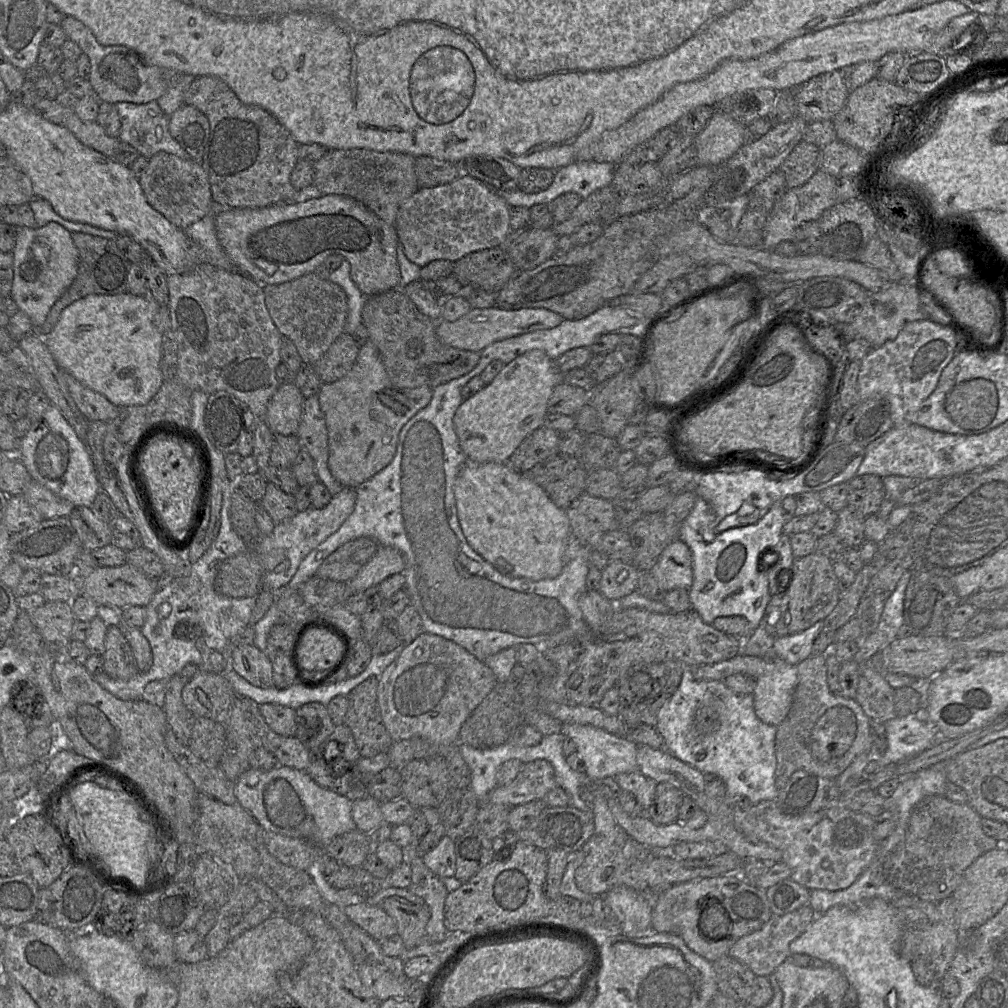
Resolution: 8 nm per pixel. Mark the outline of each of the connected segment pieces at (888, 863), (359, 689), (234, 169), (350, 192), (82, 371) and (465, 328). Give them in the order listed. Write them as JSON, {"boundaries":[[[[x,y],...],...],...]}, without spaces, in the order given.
{"boundaries":[[[[930,795],[915,806],[903,839],[885,857],[882,880],[906,894],[939,903],[955,892],[965,871],[976,859],[998,846],[999,842],[984,832],[982,816],[968,803],[955,803],[944,795]]],[[[376,676],[368,677],[355,686],[347,695],[348,710],[344,724],[350,728],[361,757],[373,757],[379,753],[386,752],[394,742],[381,717],[377,699],[379,678]]],[[[213,76],[196,77],[185,91],[184,103],[197,108],[209,121],[209,135],[202,155],[201,165],[208,174],[212,198],[215,203],[219,203],[224,207],[229,208],[260,208],[273,204],[289,203],[290,200],[292,200],[298,190],[296,190],[291,184],[290,177],[291,172],[298,161],[299,145],[289,131],[270,112],[259,106],[243,103],[225,82]]],[[[353,148],[328,150],[313,163],[313,185],[323,195],[344,195],[362,203],[389,225],[395,226],[401,204],[420,187],[415,157],[400,152],[378,152]]],[[[128,291],[115,295],[90,294],[66,307],[44,340],[57,365],[64,372],[106,397],[115,406],[146,406],[164,382],[161,371],[164,335],[154,324],[159,306],[149,295],[137,296]]],[[[497,306],[471,308],[467,314],[456,321],[439,320],[436,325],[436,335],[446,345],[481,352],[494,342],[536,330],[553,328],[563,320],[564,318],[561,315],[545,308],[521,308],[516,310],[505,310]]]]}

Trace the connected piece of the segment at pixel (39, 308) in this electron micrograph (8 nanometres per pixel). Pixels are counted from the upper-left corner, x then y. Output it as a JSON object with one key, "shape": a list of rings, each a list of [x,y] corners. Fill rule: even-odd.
{"shape":[[[50,222],[34,229],[18,226],[12,254],[14,278],[10,299],[19,311],[29,316],[37,328],[41,328],[52,306],[77,276],[78,248],[70,231],[57,222]]]}

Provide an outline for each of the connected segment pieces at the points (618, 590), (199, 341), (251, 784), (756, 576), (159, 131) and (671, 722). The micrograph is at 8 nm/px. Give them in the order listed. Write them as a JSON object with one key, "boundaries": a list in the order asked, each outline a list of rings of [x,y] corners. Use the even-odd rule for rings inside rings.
{"boundaries":[[[[610,560],[601,571],[598,591],[609,601],[617,601],[637,590],[640,570],[633,563]]],[[[198,264],[188,272],[168,275],[167,284],[169,289],[167,306],[171,318],[170,335],[176,343],[178,359],[175,378],[192,391],[200,390],[208,395],[220,390],[226,391],[244,402],[256,418],[263,419],[267,412],[268,403],[280,385],[276,376],[276,368],[282,362],[280,349],[283,337],[274,324],[265,304],[264,286],[237,270],[226,271],[209,264]]],[[[278,765],[262,771],[248,769],[235,782],[237,803],[248,811],[265,831],[305,839],[324,847],[336,836],[356,829],[352,801],[318,785],[304,770]]],[[[696,498],[690,514],[680,524],[679,538],[686,543],[692,553],[693,583],[688,590],[691,609],[696,611],[705,623],[712,624],[718,617],[743,616],[755,626],[755,629],[762,625],[766,606],[772,596],[768,589],[766,557],[772,557],[776,553],[773,550],[783,534],[784,524],[782,503],[775,502],[756,524],[732,527],[716,534],[716,516],[712,508],[703,498]]],[[[157,101],[145,104],[118,102],[115,106],[121,122],[119,141],[130,144],[147,159],[160,151],[181,159],[190,159],[183,147],[171,136],[168,116]]],[[[686,665],[680,685],[659,711],[655,728],[663,738],[663,749],[704,774],[713,773],[720,776],[726,785],[727,796],[745,796],[753,804],[776,799],[776,727],[763,723],[756,716],[752,695],[733,692],[724,681],[696,679],[691,667]]]]}

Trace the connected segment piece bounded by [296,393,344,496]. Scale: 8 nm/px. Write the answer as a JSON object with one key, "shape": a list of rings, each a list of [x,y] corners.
{"shape":[[[318,393],[305,398],[296,435],[301,448],[307,450],[314,460],[318,480],[327,487],[332,496],[340,493],[344,486],[334,478],[328,467],[328,432]]]}

